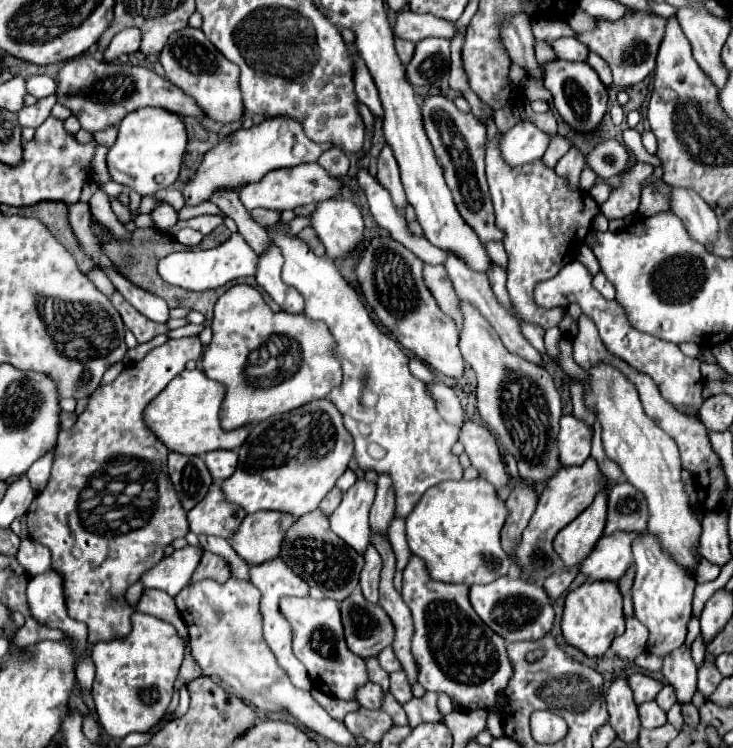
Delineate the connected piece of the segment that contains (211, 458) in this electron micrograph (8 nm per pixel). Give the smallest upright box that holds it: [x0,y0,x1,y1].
[204,450,238,482]

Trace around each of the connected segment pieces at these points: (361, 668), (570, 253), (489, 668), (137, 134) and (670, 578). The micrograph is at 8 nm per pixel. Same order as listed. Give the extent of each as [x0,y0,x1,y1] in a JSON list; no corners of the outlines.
[[280,596,368,700],[486,138,654,330],[402,554,512,710],[108,108,188,196],[632,534,696,658]]

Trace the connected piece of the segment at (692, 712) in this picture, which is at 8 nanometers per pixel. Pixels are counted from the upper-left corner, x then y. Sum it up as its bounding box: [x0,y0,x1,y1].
[682,704,699,728]

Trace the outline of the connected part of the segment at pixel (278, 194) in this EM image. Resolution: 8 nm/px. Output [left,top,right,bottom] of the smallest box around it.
[238,164,340,210]

